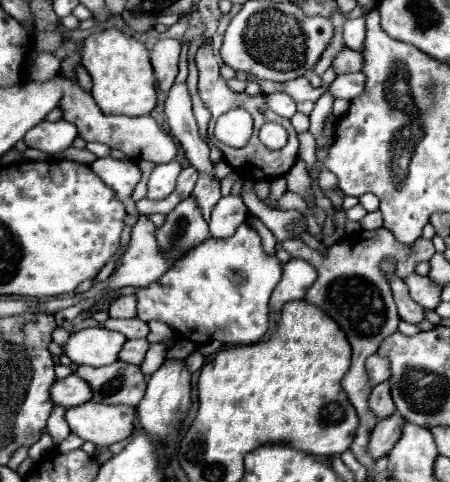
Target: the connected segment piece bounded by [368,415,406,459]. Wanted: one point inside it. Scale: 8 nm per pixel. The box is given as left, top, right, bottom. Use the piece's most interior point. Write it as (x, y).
(383, 438)

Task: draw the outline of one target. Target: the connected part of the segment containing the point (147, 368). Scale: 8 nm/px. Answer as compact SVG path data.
M164 343L150 345L150 349L148 349L146 357L144 357L144 363L140 365L142 373L144 375L152 375L164 363L164 353L166 353L166 345Z

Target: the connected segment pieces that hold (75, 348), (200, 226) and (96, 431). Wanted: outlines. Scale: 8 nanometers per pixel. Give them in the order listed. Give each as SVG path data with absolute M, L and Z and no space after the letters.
M92 327L72 333L62 345L62 351L76 365L104 367L116 361L116 355L120 353L120 345L124 345L124 341L124 335L116 331Z
M192 197L184 199L170 215L166 215L164 225L156 229L156 243L172 261L210 237L208 223L202 219L196 203L192 203Z
M86 401L78 407L70 407L64 413L70 431L84 441L94 445L112 445L128 435L134 429L134 409L132 407L116 407L104 405L96 401Z

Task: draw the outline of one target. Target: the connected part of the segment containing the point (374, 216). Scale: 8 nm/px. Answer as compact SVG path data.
M380 211L368 213L368 215L360 221L360 227L362 227L362 229L378 229L378 227L382 227L382 213L380 213Z

